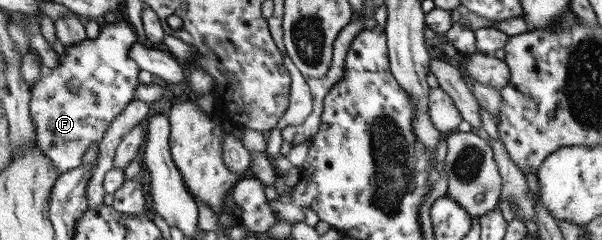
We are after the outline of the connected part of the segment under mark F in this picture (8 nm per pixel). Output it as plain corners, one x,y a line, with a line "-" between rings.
128,19
104,23
96,39
86,39
78,46
66,46
66,54
61,57
61,64
56,69
44,71
40,79
32,85
31,117
37,127
37,139
60,175
82,165
90,145
100,143
110,129
110,124
116,121
116,117
129,103
136,100
134,93
140,85
138,75
141,69
136,62
131,61
129,51
136,41
138,37

